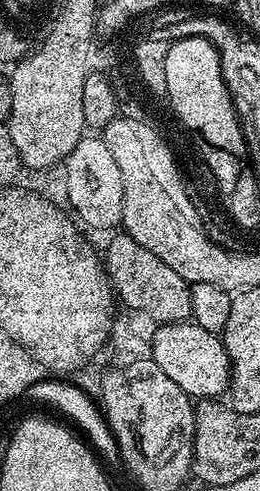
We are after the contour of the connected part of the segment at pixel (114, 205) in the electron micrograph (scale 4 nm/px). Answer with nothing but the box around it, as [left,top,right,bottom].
[69,136,124,231]

